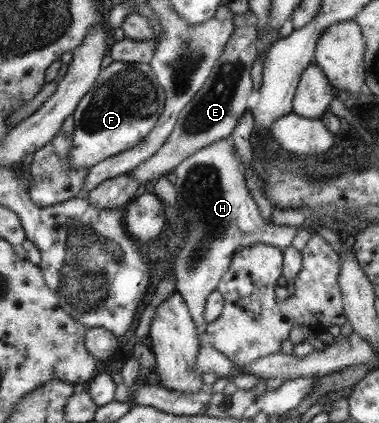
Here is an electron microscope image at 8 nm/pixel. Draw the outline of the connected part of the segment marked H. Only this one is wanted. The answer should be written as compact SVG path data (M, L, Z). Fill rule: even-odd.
M230 138L205 145L182 160L172 172L176 177L176 207L186 228L183 247L179 249L172 267L175 276L174 291L183 296L202 340L207 324L203 318L206 298L211 291L216 290L222 273L230 265L232 254L258 243L272 245L283 251L291 246L295 233L300 228L286 225L280 227L263 221L244 184L242 164Z

